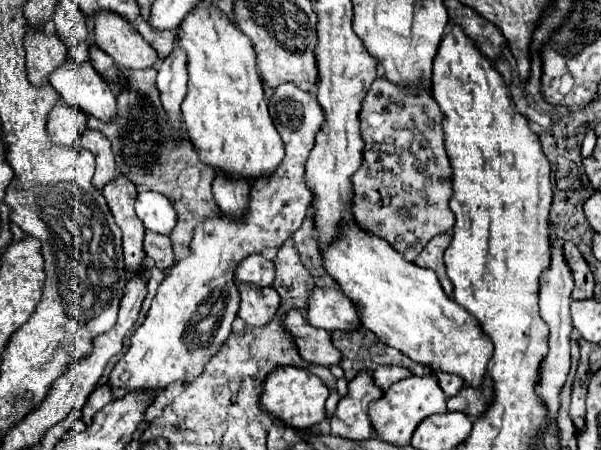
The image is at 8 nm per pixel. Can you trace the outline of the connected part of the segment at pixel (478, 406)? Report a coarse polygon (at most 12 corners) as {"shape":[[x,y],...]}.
{"shape":[[488,375],[478,388],[466,384],[448,398],[448,412],[464,412],[470,420],[493,400]]}

